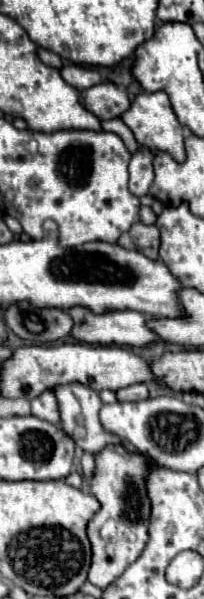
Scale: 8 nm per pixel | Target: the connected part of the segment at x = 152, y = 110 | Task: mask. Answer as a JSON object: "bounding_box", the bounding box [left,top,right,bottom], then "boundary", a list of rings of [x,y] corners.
{"bounding_box":[122,91,186,163],"boundary":[[[156,91],[156,93],[140,93],[134,103],[130,105],[130,109],[122,115],[122,121],[132,129],[136,141],[142,147],[148,147],[150,151],[166,151],[170,153],[178,163],[182,163],[186,159],[184,155],[184,127],[178,123],[170,99],[164,91]]]}

